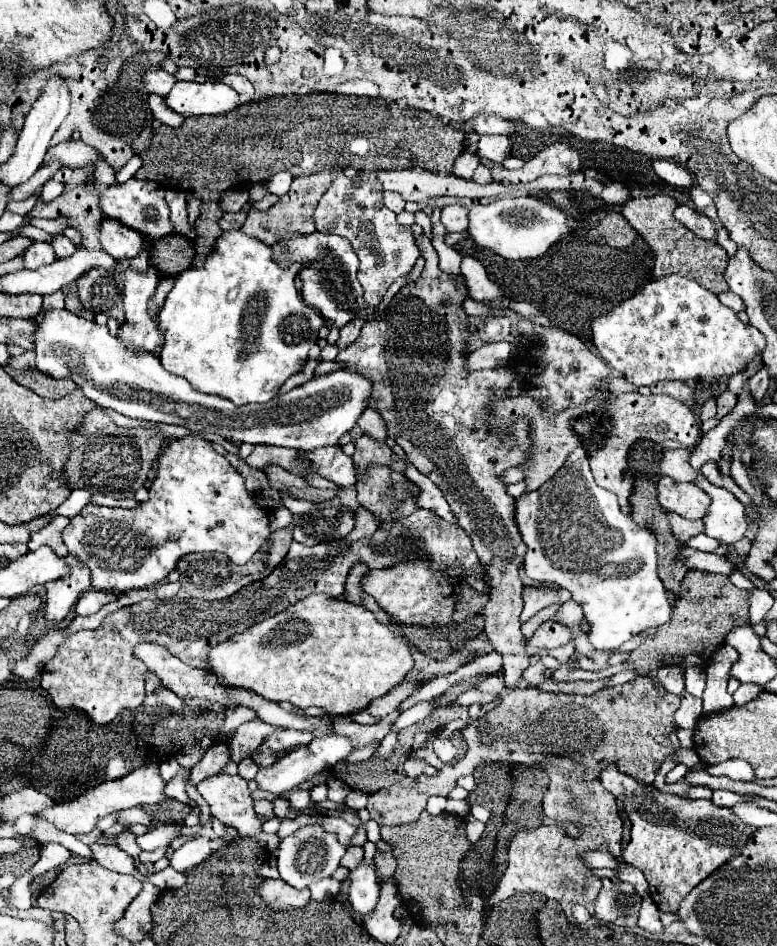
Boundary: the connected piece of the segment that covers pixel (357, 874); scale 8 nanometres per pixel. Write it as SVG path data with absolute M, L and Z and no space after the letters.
M365 860L349 872L349 902L353 910L359 912L361 918L367 918L379 900L379 878L377 868L373 864L367 864Z

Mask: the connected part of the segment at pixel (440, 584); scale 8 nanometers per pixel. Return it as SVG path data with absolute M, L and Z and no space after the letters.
M405 560L391 568L369 570L361 578L361 588L377 600L393 622L407 626L425 626L431 632L453 622L455 606L461 598L463 580L453 580L445 572L433 570L431 560Z

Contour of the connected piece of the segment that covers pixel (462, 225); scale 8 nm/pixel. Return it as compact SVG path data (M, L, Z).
M445 206L441 212L441 224L447 232L465 232L467 230L467 208L465 206Z

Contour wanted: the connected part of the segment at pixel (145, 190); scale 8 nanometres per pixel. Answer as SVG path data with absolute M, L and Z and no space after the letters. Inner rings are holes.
M131 178L125 184L111 184L101 194L101 210L107 218L115 218L129 228L135 228L141 234L149 234L151 238L161 238L173 234L169 224L169 206L165 202L165 190L149 180Z

